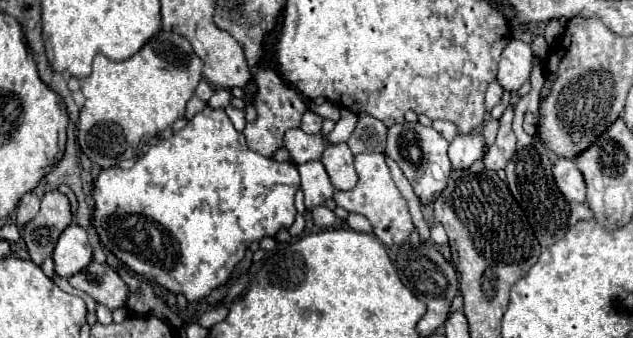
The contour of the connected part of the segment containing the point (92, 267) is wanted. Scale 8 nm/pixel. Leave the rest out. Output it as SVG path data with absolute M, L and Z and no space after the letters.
M95 260L87 264L87 268L71 276L69 284L77 290L83 290L95 302L107 306L109 310L121 308L127 300L127 286L121 276L107 264L99 264Z

